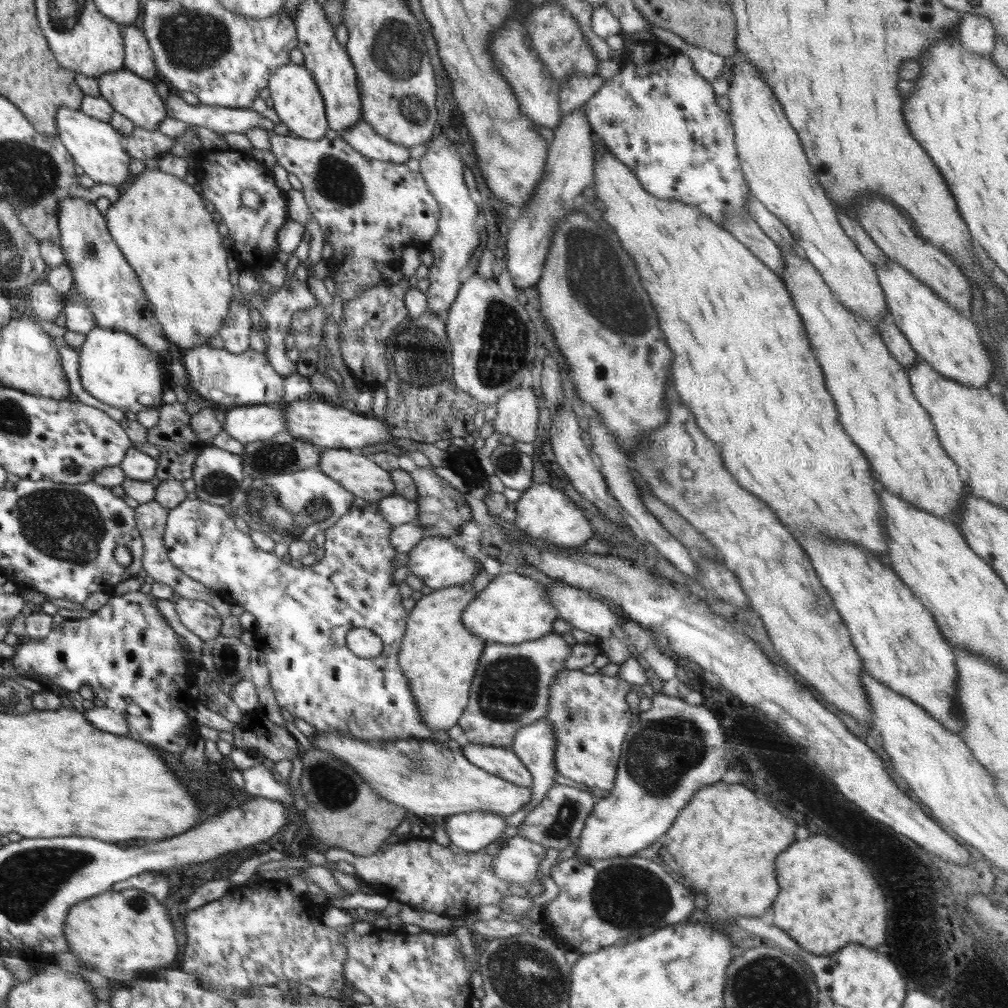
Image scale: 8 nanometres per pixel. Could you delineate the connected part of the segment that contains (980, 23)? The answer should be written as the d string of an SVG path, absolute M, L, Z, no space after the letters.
M967 12L961 13L958 37L966 50L991 55L995 36L993 24L988 18Z

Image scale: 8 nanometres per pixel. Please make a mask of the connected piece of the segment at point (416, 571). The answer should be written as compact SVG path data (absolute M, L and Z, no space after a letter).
M444 536L420 539L420 542L408 552L408 562L406 562L408 572L420 578L424 585L433 588L434 591L470 582L476 575L478 566L480 563L476 561L476 557L470 556L464 548L458 548L451 538Z

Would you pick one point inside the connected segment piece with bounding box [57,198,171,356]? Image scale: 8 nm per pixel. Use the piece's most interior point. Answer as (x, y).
(102, 276)

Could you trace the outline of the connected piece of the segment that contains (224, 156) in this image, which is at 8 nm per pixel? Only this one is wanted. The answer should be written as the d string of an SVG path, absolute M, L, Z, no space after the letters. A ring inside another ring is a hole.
M229 150L213 152L201 159L194 174L202 187L200 194L203 200L213 205L212 211L220 213L222 221L228 227L230 238L234 239L232 251L239 269L253 274L276 262L276 255L280 251L277 234L290 218L285 194L276 186L272 172L246 153ZM244 190L255 190L260 196L262 205L258 209L248 209L242 205Z

